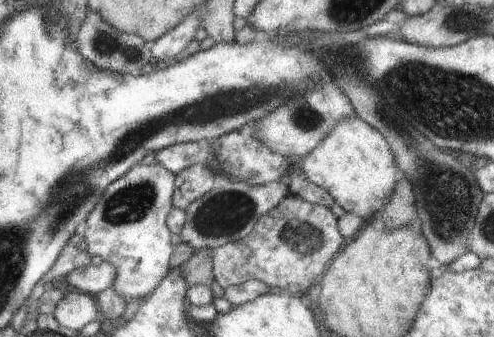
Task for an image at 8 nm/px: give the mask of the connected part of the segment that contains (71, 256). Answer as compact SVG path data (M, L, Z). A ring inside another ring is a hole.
M76 240L64 244L58 258L54 260L54 264L48 268L48 272L38 280L32 287L28 297L28 308L26 308L26 316L38 316L36 310L36 302L40 298L40 294L50 286L50 282L58 276L68 274L71 270L83 267L90 263L90 254L86 250L79 250Z

